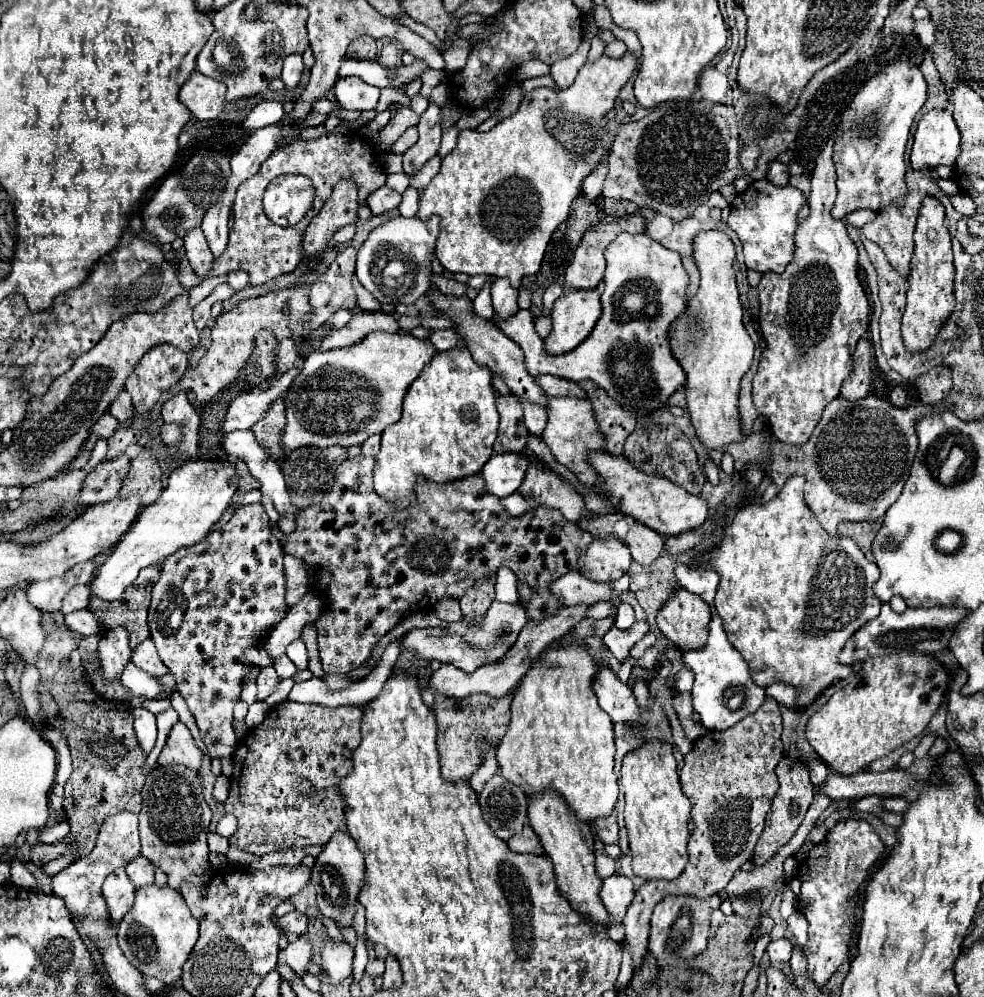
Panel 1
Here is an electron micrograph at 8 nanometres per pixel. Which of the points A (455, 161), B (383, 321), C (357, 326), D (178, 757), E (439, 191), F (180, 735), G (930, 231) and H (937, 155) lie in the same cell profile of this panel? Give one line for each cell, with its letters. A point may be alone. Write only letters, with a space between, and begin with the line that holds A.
A E
B C
D F
G
H

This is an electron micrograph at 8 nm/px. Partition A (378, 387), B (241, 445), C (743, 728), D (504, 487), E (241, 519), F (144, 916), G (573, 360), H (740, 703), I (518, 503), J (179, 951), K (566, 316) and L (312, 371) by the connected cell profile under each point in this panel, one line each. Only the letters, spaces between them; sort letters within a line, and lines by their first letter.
A L
B
C
D
E
F J
G
H
I
K

